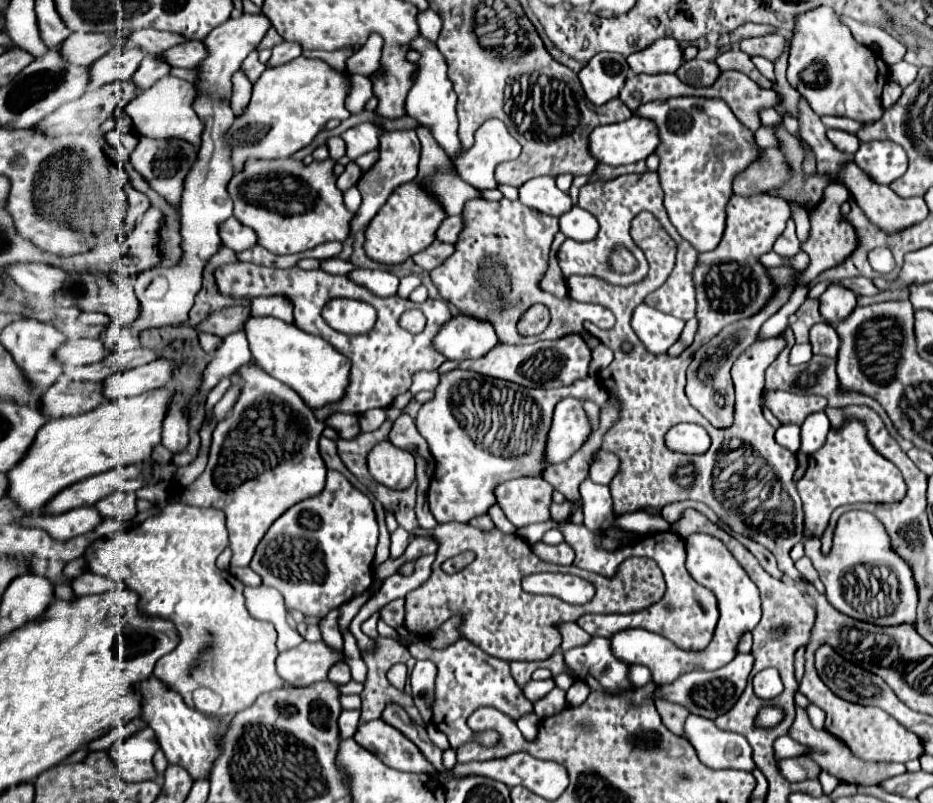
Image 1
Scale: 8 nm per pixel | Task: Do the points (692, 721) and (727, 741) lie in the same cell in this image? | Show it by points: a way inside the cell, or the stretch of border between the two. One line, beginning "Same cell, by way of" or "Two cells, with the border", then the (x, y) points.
Same cell, by way of (705, 739)

